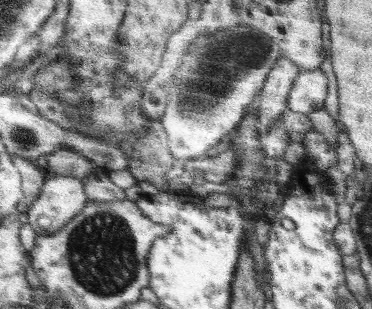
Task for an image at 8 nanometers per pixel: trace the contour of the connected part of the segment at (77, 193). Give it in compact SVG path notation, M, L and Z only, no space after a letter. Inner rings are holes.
M50 176L39 198L28 209L27 221L37 235L52 235L80 214L88 198L82 181L65 176Z

